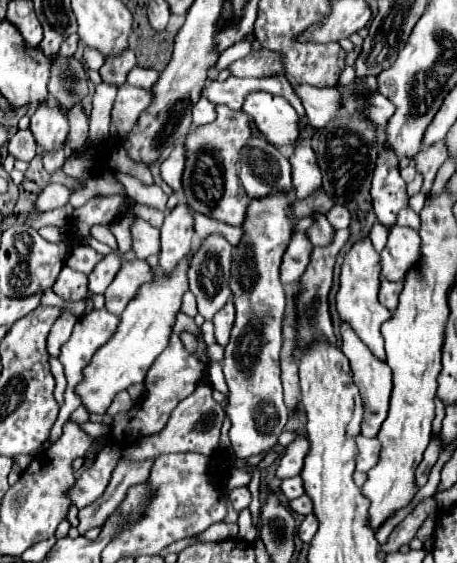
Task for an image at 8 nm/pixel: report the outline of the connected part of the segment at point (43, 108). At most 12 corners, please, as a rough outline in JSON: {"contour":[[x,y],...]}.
{"contour":[[41,103],[31,131],[43,153],[61,149],[69,133],[67,111]]}

